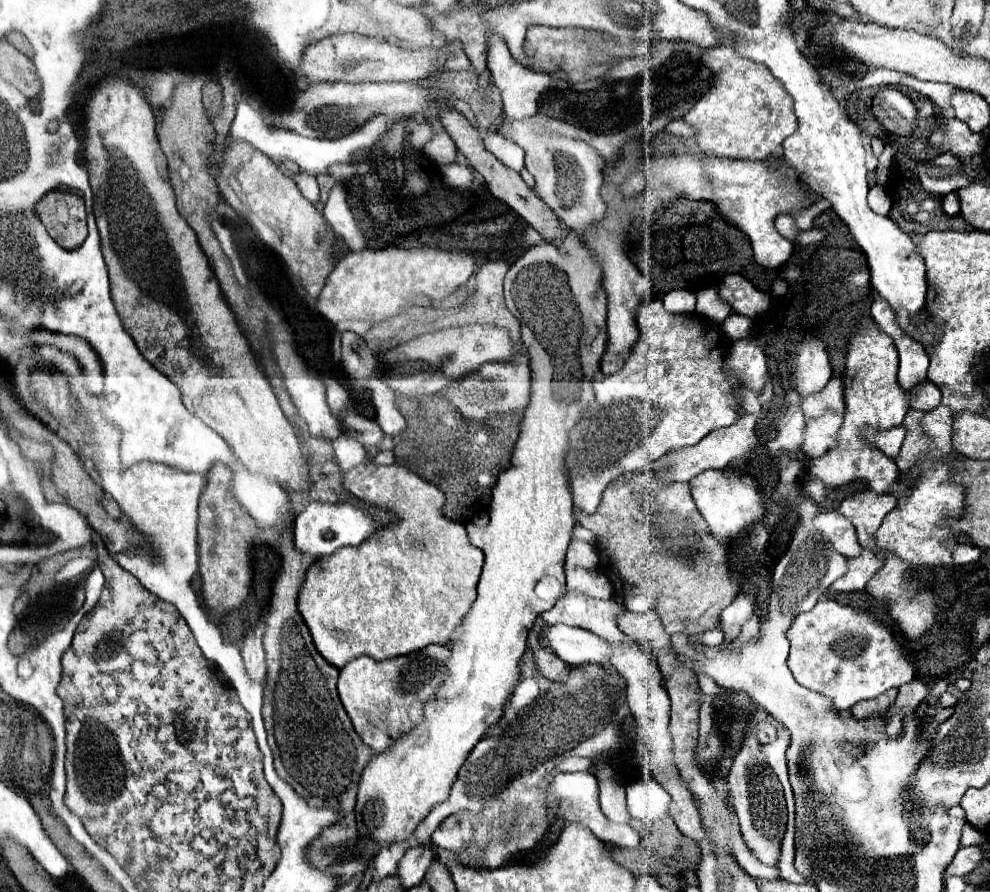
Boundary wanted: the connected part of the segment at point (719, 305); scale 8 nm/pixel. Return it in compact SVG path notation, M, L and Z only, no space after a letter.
M708 287L708 289L702 289L702 291L698 293L696 313L712 319L714 323L722 323L722 321L732 313L732 309L730 309L728 303L720 301L716 287Z

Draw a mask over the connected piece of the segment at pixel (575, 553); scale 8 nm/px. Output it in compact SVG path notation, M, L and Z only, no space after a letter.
M572 539L570 547L568 547L568 555L566 555L566 567L584 567L584 569L592 569L598 565L598 551L588 545L586 541L578 541Z

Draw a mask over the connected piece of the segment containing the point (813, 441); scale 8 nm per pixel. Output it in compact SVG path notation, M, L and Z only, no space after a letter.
M824 415L816 421L810 421L804 431L804 445L802 449L808 457L822 457L826 451L838 445L838 431L842 425L840 415Z

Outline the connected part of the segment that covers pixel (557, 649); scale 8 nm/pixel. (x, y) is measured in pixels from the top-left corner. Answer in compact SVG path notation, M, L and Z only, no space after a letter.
M550 625L548 647L570 665L584 661L604 665L612 653L612 647L594 633L568 625Z

